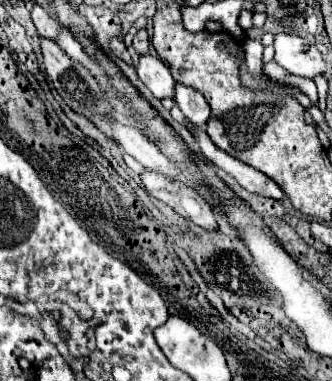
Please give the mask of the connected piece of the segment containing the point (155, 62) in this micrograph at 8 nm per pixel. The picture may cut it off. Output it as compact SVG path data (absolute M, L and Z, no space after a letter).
M145 54L139 56L137 74L143 80L143 84L153 92L155 98L173 98L175 96L175 80L169 72L169 68L155 56Z

